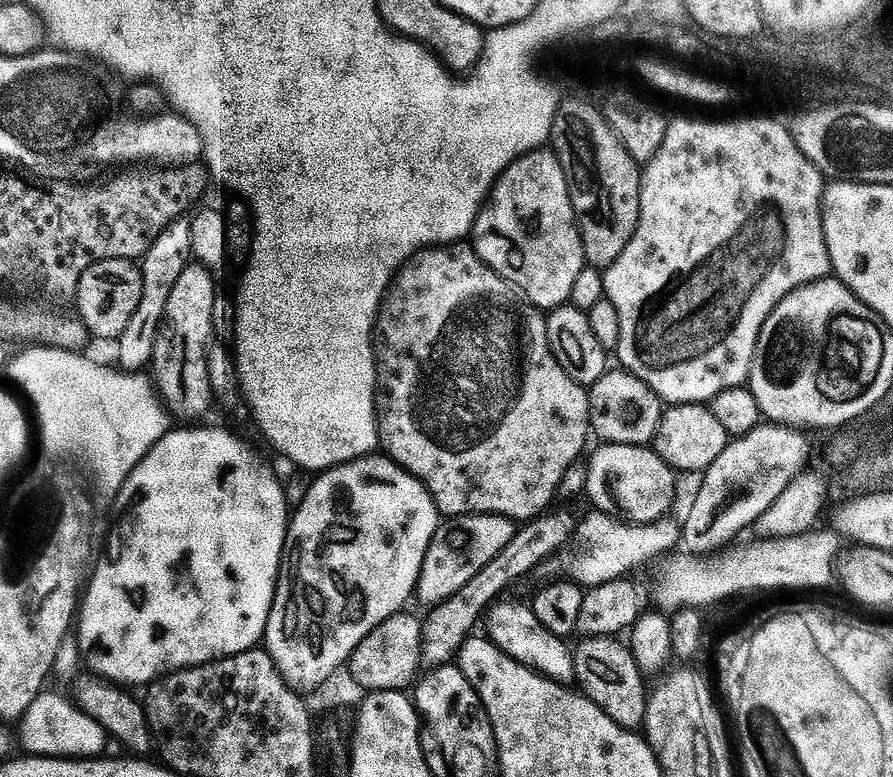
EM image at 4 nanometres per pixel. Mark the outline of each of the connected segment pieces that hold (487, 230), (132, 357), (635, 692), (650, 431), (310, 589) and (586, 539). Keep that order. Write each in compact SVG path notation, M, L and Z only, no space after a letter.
M533 150L515 160L505 168L500 179L496 181L491 193L490 199L481 208L479 216L476 218L474 225L474 247L476 253L480 255L480 259L488 264L502 278L506 278L516 287L521 288L531 304L535 304L541 310L551 310L567 305L572 299L572 291L574 290L574 281L577 280L578 274L586 266L584 258L584 243L580 237L580 225L576 222L576 211L572 208L572 195L568 193L568 179L564 173L564 167L561 166L560 160L556 157L555 151Z
M182 222L170 223L150 245L148 253L142 259L144 276L142 298L138 308L134 310L133 317L130 318L118 339L120 364L124 367L121 369L125 373L136 374L152 364L152 354L156 351L156 338L160 335L162 325L166 320L170 294L174 290L182 270L186 267L186 261L192 249L192 229L187 223L180 223Z
M594 636L581 639L580 645L575 645L574 659L576 662L576 684L579 691L592 700L608 715L618 726L629 730L636 730L643 725L644 715L648 709L648 696L644 692L644 683L646 678L636 665L636 659L632 656L627 647L619 644L619 639L609 638L607 636Z
M609 370L605 372L598 382L594 382L588 389L588 422L593 433L601 437L601 441L610 444L634 444L637 446L648 446L655 441L656 427L660 424L662 415L662 404L655 392L646 386L632 372L623 370Z
M368 454L368 462L356 458L356 466L346 470L360 472L360 488L348 486L348 494L356 494L356 498L360 498L360 506L364 506L356 508L354 516L354 528L356 532L360 528L360 534L350 534L352 526L332 524L334 494L344 482L335 466L334 474L326 470L326 478L317 475L311 481L314 490L306 490L303 493L304 501L297 508L295 505L291 513L288 533L284 539L284 554L280 561L280 575L276 582L276 599L272 601L268 624L264 627L262 648L280 671L282 679L293 690L300 690L303 684L317 686L330 679L349 661L364 636L379 622L390 619L405 607L403 604L411 594L413 597L420 583L420 571L429 548L434 544L432 535L442 521L442 516L437 506L418 506L418 498L410 498L410 494L418 494L418 490L396 486L396 476L402 476L400 465L387 455L379 455Z
M592 510L589 513L584 521L581 519L577 523L575 537L570 547L559 557L563 575L584 590L621 579L626 574L624 573L626 568L636 568L636 560L643 560L647 565L644 556L652 557L652 552L664 556L660 548L667 553L664 544L668 544L668 541L674 538L671 519L668 518L661 518L650 524L637 524L625 522L615 515L599 510Z

